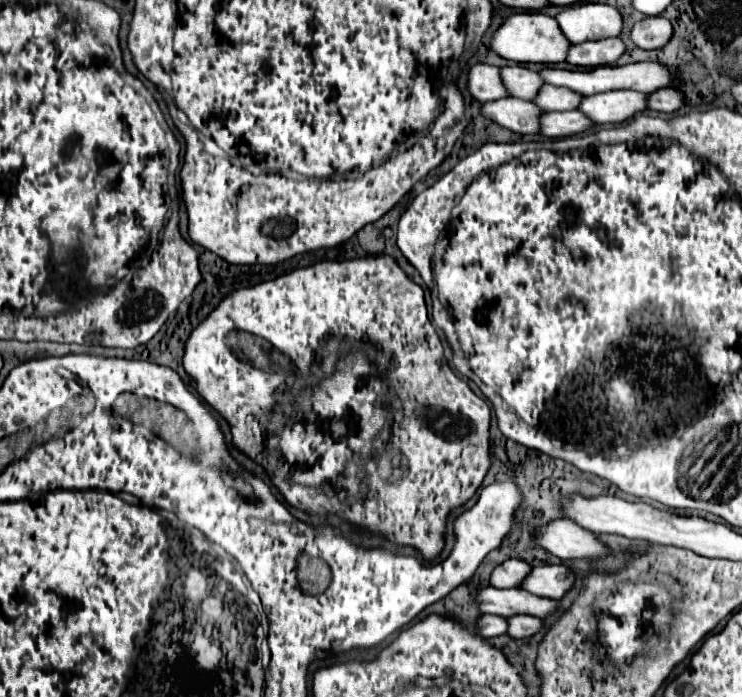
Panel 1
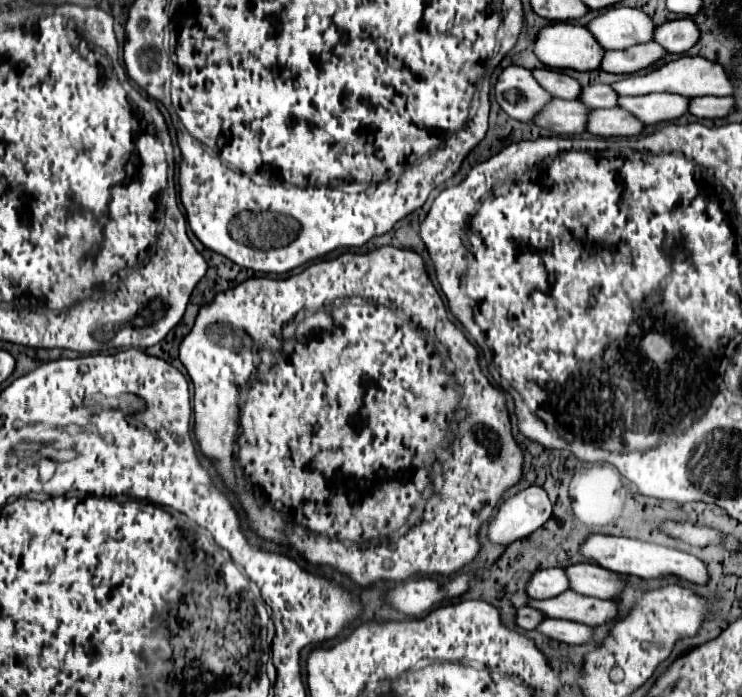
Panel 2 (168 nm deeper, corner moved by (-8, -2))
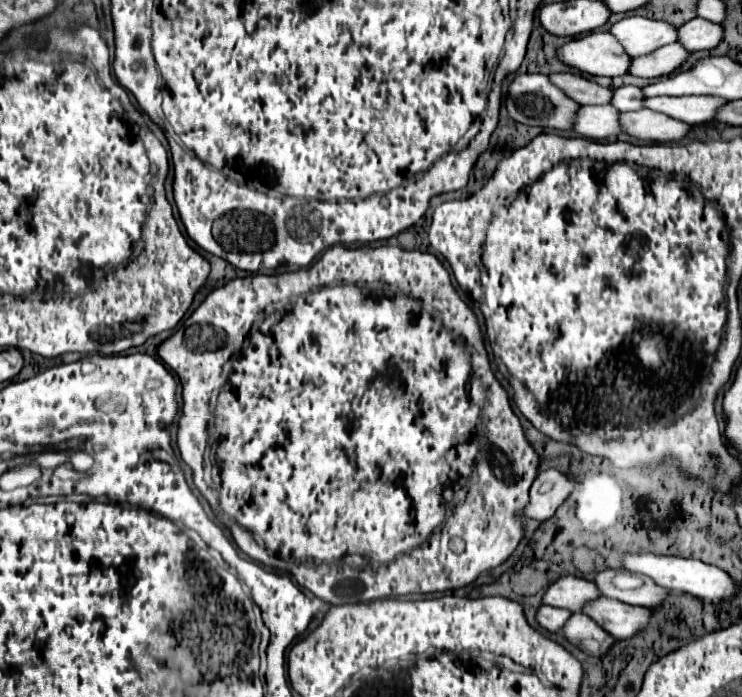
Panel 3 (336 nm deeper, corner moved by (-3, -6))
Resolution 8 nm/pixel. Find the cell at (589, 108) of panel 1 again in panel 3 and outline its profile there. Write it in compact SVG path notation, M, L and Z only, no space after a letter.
M658 96L658 98L644 100L644 108L662 112L662 114L666 114L674 120L686 122L690 126L710 122L716 112L716 106L722 106L722 104L726 104L726 100L712 98L712 96L680 96L680 98Z

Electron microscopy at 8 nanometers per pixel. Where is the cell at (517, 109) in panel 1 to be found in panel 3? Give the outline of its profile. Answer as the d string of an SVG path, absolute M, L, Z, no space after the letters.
M606 104L606 106L580 106L572 130L578 136L590 138L590 140L600 140L600 138L620 134L618 114L620 112L610 104Z

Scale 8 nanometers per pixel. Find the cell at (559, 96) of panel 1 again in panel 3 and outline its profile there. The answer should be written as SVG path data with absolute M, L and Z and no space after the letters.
M622 86L622 88L614 88L612 90L612 106L618 108L620 112L626 110L640 110L642 108L642 92L636 86Z

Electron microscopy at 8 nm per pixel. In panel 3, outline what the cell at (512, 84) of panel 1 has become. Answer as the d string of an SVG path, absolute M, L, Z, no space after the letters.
M564 72L564 74L550 74L548 78L554 86L564 90L564 94L568 94L568 98L578 102L580 106L584 106L584 104L608 104L610 102L610 96L612 96L610 88L598 86L598 84L578 76L578 74Z

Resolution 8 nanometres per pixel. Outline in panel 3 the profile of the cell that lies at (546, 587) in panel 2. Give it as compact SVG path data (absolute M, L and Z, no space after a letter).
M560 576L544 592L542 604L578 612L584 606L584 602L594 600L598 596L600 592L596 590L594 582L588 582L586 578L580 578L580 576Z

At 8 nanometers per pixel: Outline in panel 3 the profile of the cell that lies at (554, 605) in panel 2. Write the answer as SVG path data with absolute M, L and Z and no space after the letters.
M596 598L582 606L582 614L596 620L616 640L632 638L650 620L650 610L642 606L630 606L612 598Z

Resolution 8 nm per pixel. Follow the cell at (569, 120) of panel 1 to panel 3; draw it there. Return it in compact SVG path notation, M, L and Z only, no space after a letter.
M652 110L622 112L618 124L622 134L638 140L652 140L652 142L674 142L684 138L690 130L688 124Z

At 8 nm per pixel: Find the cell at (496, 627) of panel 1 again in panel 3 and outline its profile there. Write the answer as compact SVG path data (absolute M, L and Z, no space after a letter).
M540 606L540 608L538 608L538 614L536 614L536 622L538 622L544 630L548 630L548 632L558 632L558 630L564 626L564 622L568 620L570 614L572 614L572 612L568 612L568 610L550 608L550 606Z

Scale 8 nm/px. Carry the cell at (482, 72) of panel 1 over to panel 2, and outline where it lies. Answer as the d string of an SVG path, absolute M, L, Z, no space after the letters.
M507 66L495 84L495 100L519 122L531 122L553 96L539 86L533 72L523 66Z

